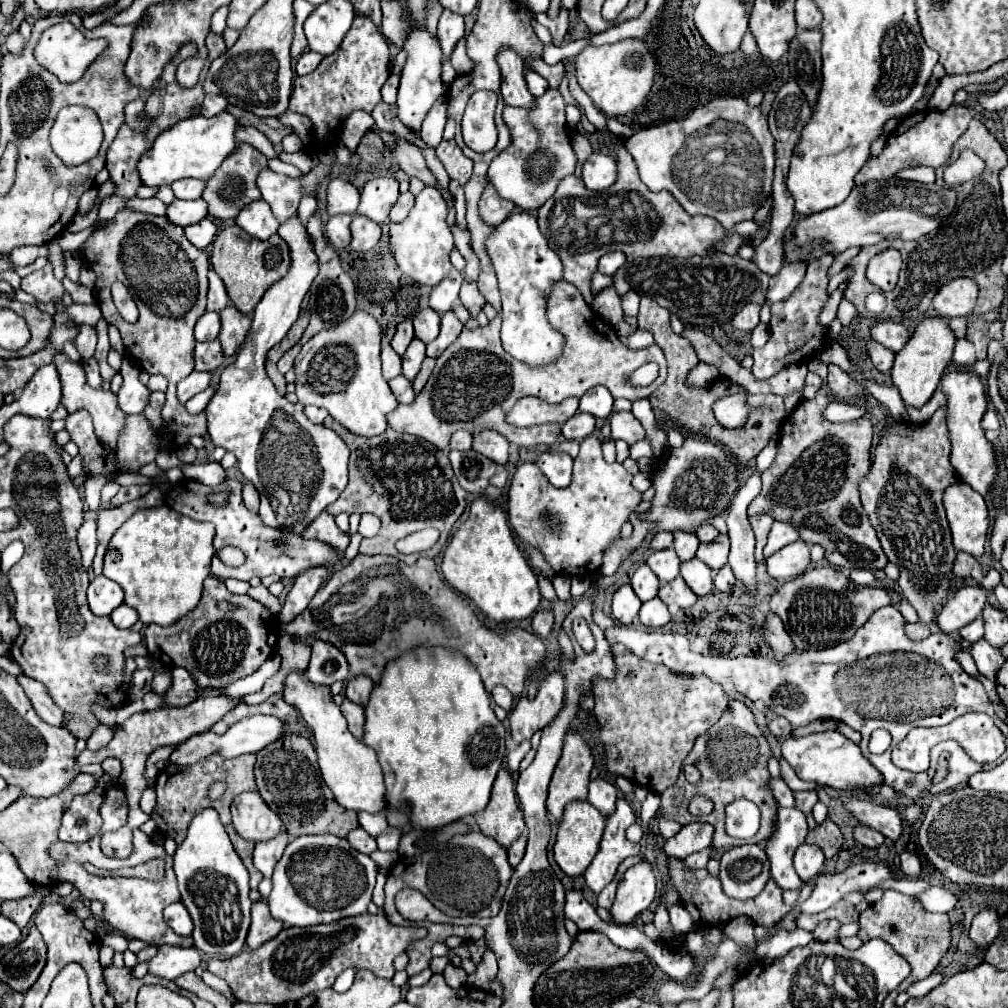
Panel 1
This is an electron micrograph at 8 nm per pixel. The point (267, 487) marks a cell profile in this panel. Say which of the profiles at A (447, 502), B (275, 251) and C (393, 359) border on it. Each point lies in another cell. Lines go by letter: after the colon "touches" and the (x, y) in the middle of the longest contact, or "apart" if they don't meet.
A: touches (347, 460)
B: touches (281, 276)
C: apart

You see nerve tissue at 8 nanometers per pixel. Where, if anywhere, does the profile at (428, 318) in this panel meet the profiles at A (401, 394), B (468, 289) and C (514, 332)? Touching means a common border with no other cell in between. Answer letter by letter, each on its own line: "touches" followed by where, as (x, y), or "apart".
A: apart
B: apart
C: apart

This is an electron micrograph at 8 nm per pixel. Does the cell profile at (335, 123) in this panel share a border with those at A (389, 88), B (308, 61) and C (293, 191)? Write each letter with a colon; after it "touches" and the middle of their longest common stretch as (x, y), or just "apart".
A: touches (382, 87)
B: touches (313, 70)
C: apart

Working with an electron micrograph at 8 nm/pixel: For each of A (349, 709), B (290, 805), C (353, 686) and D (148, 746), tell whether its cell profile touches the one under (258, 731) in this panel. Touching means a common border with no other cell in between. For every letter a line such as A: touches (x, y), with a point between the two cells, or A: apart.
A: apart
B: touches (270, 743)
C: apart
D: touches (191, 736)

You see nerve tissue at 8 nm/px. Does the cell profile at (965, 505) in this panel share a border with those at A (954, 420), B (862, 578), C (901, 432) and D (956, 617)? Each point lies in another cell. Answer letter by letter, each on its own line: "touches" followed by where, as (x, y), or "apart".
A: touches (973, 489)
B: apart
C: touches (946, 515)
D: apart

